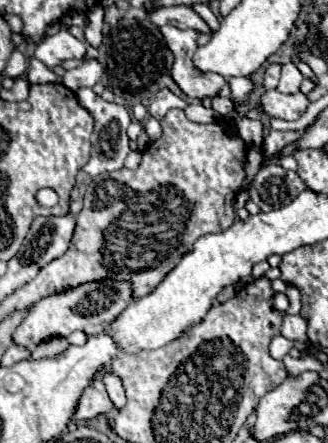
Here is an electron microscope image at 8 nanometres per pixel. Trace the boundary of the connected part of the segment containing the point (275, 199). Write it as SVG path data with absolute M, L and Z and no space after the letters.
M269 165L263 167L255 177L249 197L261 207L261 211L267 213L291 203L299 191L305 191L305 183L295 171L285 171L279 165Z

